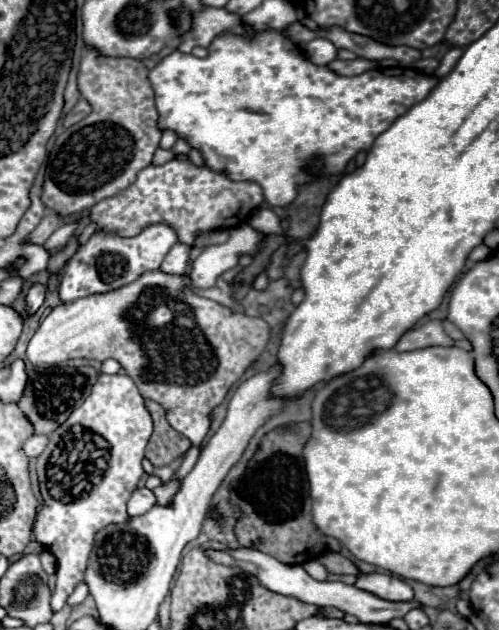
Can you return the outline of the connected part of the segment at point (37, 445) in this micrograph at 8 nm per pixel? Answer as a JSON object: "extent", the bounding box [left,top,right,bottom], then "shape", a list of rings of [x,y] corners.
{"extent":[24,435,48,457],"shape":[[[32,435],[26,443],[24,443],[24,451],[26,451],[26,455],[28,457],[38,457],[42,451],[44,451],[44,447],[48,445],[48,437],[46,435]]]}

